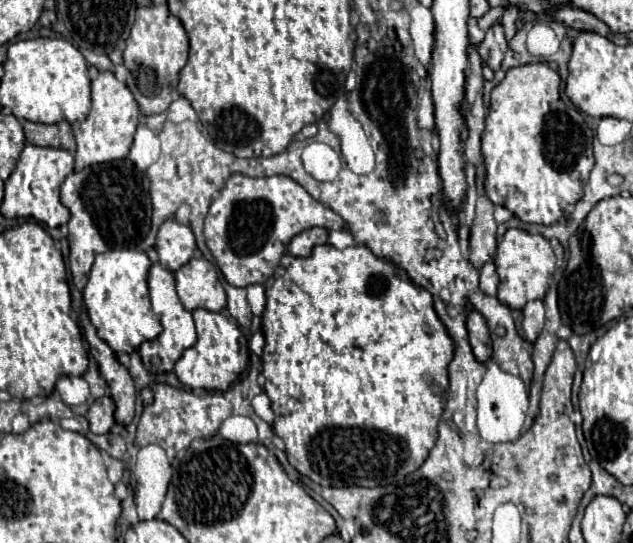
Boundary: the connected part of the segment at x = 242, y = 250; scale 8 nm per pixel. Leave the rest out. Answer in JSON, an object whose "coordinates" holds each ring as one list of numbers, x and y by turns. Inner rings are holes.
{"coordinates":[[232,175,206,215,204,237,218,269,234,287,266,283,294,235,310,227,344,229,344,221,332,209,308,195,308,191,286,175,246,177]]}

